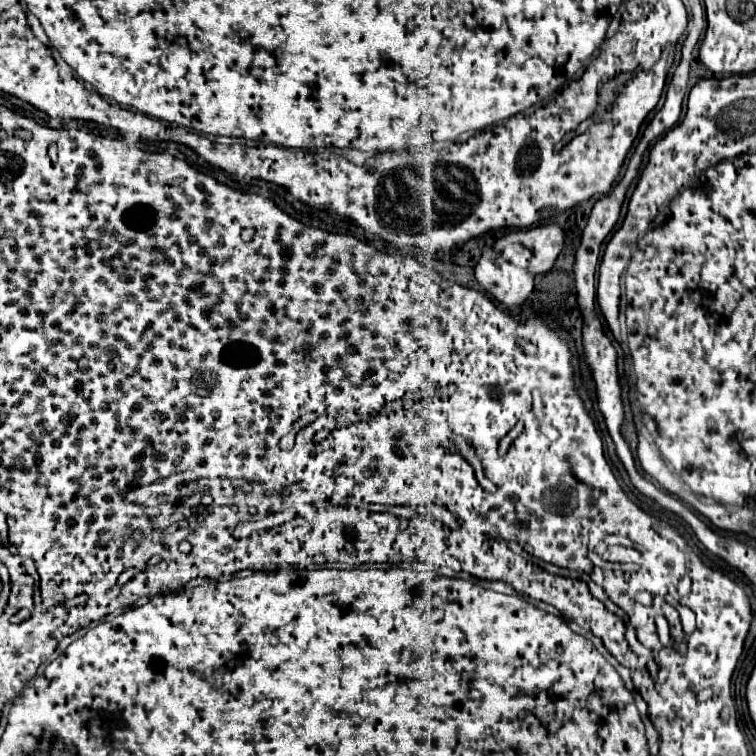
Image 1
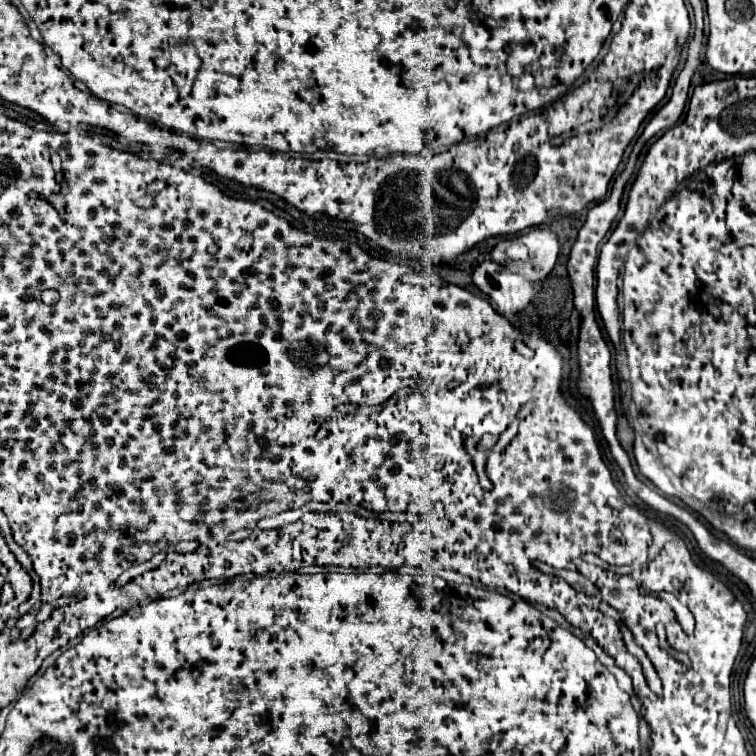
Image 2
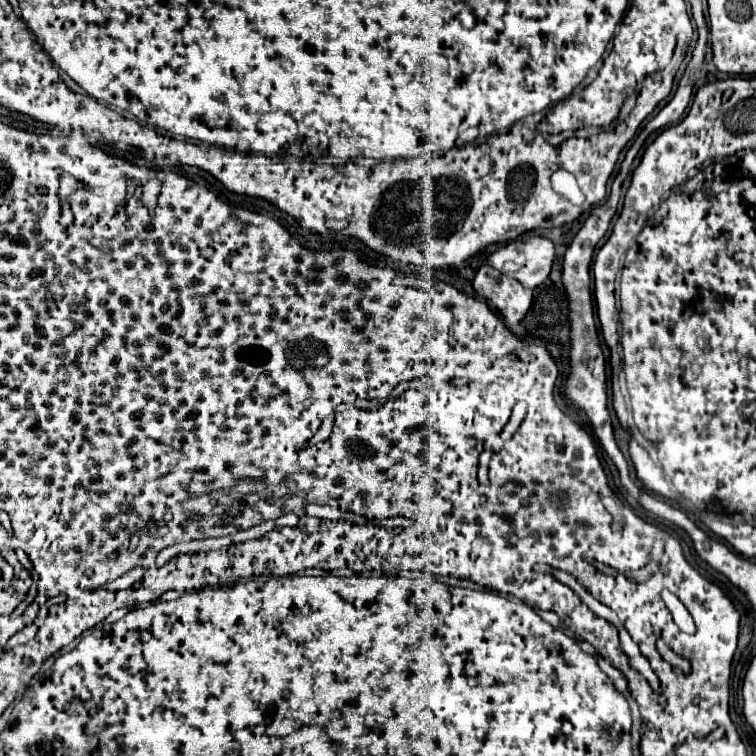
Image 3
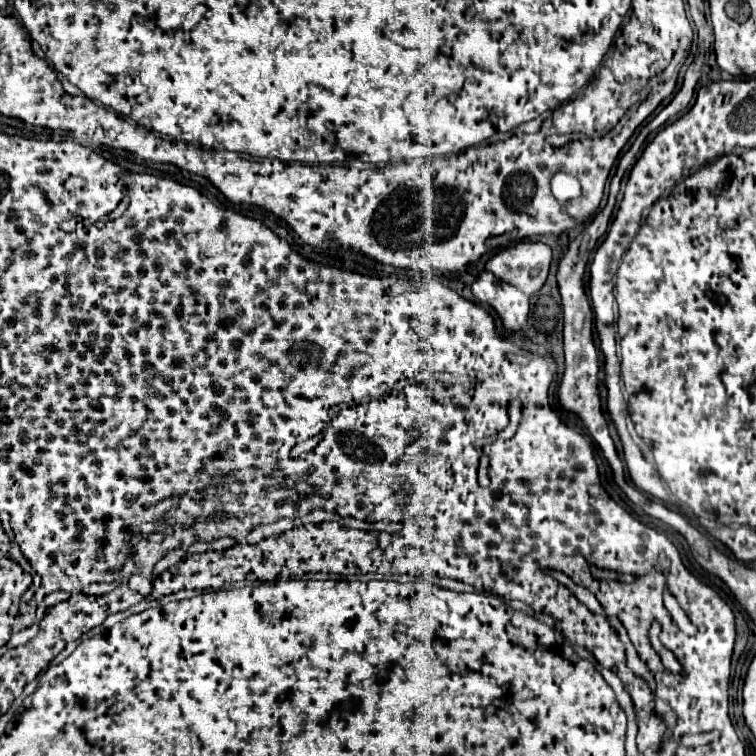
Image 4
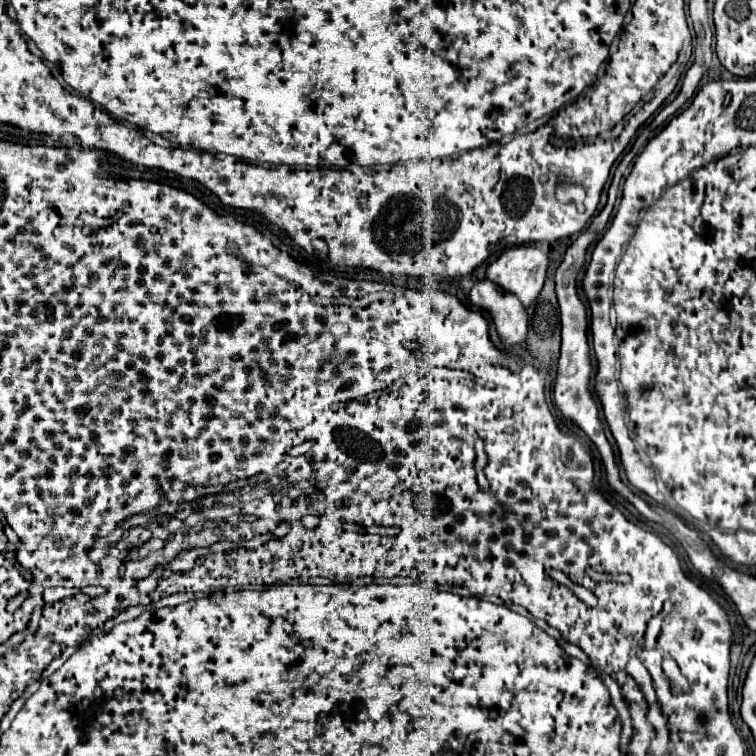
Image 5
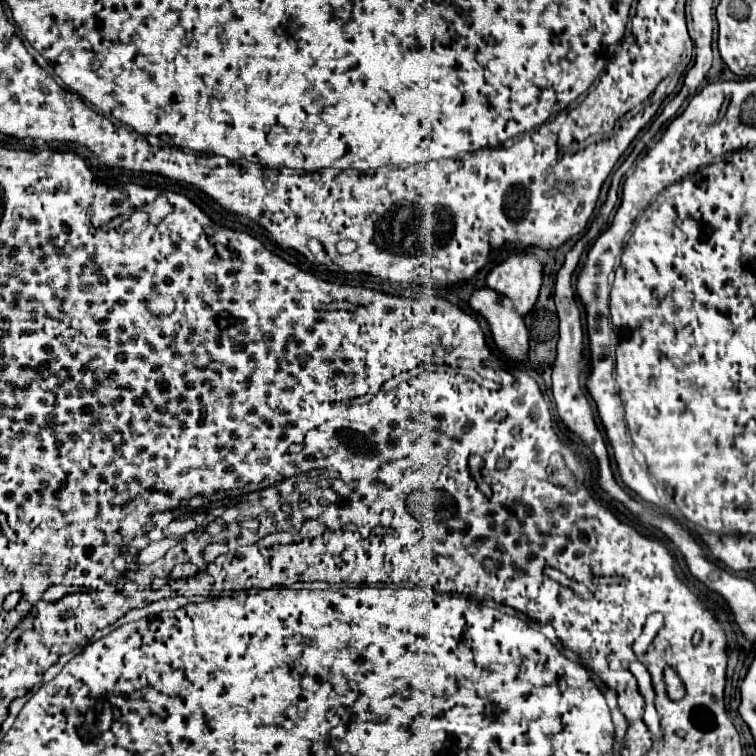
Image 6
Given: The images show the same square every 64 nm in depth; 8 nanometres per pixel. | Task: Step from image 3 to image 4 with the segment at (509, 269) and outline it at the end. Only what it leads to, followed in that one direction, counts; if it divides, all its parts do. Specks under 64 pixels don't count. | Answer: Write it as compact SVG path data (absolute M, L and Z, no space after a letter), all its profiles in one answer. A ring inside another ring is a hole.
M516 242L488 260L486 268L500 280L518 286L526 296L542 288L552 262L552 250L542 242Z

